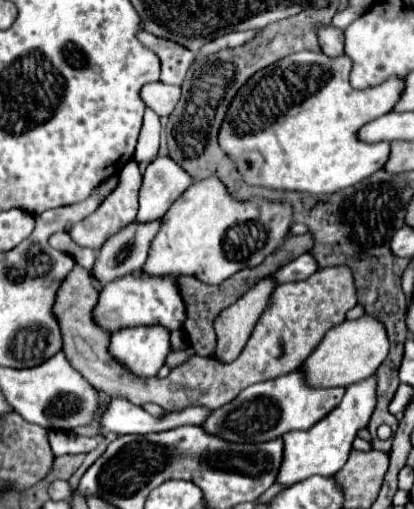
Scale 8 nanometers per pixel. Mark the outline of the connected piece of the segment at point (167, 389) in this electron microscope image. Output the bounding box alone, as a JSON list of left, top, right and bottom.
[53,265,357,411]

